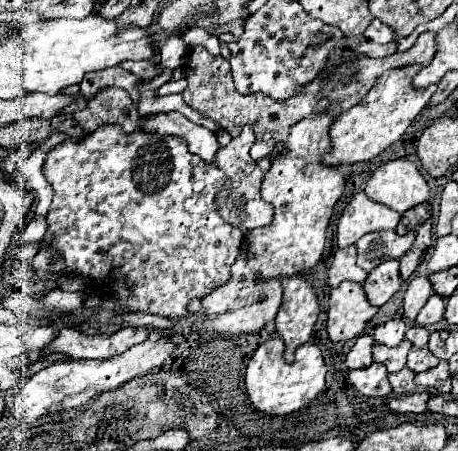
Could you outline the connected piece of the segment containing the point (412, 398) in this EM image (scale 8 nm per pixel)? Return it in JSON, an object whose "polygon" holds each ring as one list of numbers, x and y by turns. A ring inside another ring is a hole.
{"polygon":[[415,392,415,394,405,394,405,396,395,396,395,398,389,398,389,408,395,410,395,412,413,412,413,414,423,414,427,410,427,400,429,400,429,392]]}

